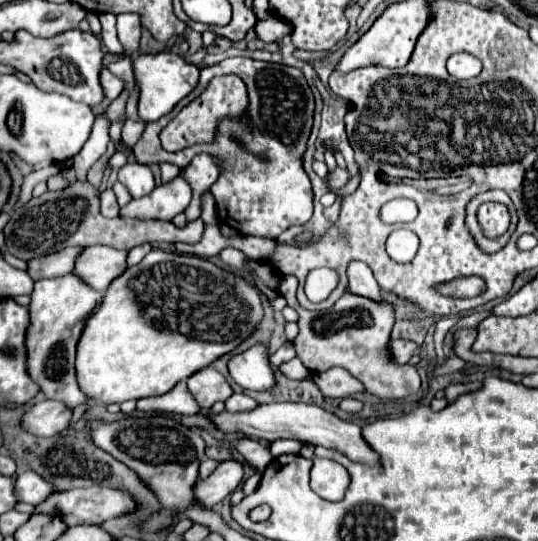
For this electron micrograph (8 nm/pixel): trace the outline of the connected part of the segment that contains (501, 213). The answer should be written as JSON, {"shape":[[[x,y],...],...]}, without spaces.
{"shape":[[[487,202],[479,208],[479,224],[489,238],[499,238],[509,228],[509,212],[501,204]]]}

